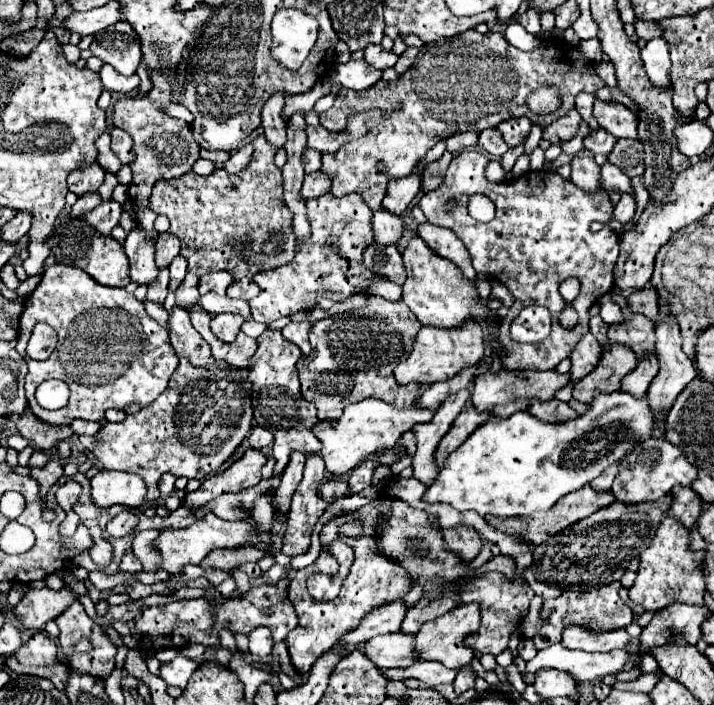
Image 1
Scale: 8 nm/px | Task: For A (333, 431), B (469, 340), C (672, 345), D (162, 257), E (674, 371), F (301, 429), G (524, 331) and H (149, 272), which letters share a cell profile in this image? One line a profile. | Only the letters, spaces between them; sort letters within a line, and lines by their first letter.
A
B
C E
D
F
G
H

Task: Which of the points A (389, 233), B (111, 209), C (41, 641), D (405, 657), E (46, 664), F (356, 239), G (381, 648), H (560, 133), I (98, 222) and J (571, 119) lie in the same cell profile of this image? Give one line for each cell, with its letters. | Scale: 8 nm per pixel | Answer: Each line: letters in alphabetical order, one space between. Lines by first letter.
A
B I
C E
D G
F
H J

